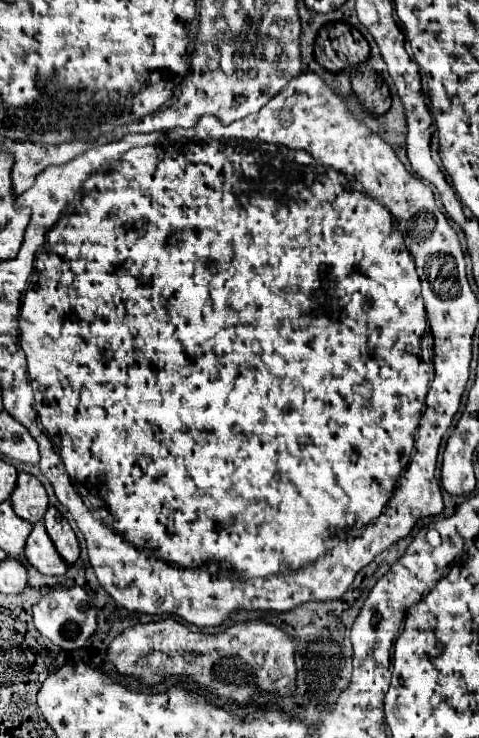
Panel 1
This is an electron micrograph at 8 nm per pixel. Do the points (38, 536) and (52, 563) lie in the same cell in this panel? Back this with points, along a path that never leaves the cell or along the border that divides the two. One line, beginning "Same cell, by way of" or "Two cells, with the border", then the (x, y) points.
Same cell, by way of (44, 551)

